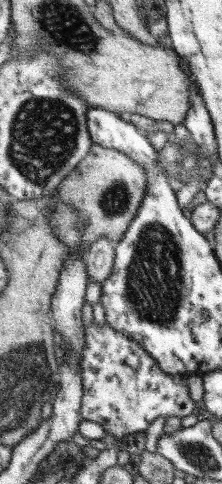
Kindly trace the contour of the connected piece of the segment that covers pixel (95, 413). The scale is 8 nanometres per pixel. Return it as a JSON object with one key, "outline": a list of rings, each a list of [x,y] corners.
{"outline":[[[109,323],[85,327],[87,347],[81,359],[83,386],[82,417],[104,427],[112,438],[125,438],[127,434],[145,432],[157,418],[193,415],[195,400],[189,394],[185,375],[167,373],[127,331],[115,329]]]}

